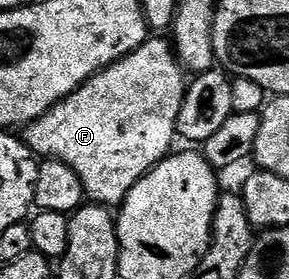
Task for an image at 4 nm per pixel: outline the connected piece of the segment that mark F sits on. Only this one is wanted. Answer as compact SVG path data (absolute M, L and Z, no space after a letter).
M150 38L131 54L82 82L70 96L43 114L43 118L26 124L23 129L25 145L38 157L52 158L71 166L71 170L79 174L85 195L92 203L120 206L125 203L130 190L160 160L170 155L186 87L187 72L181 67L172 43L165 38Z

